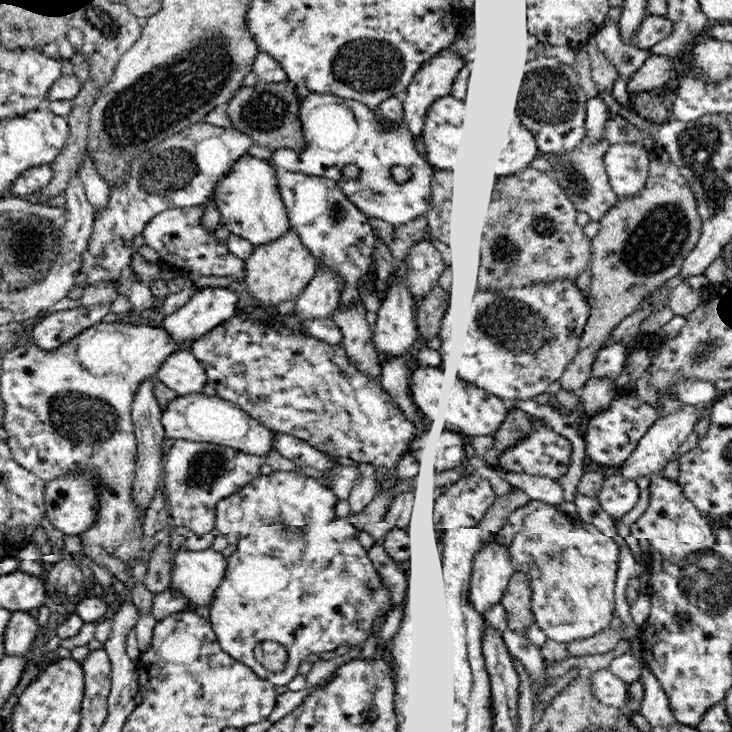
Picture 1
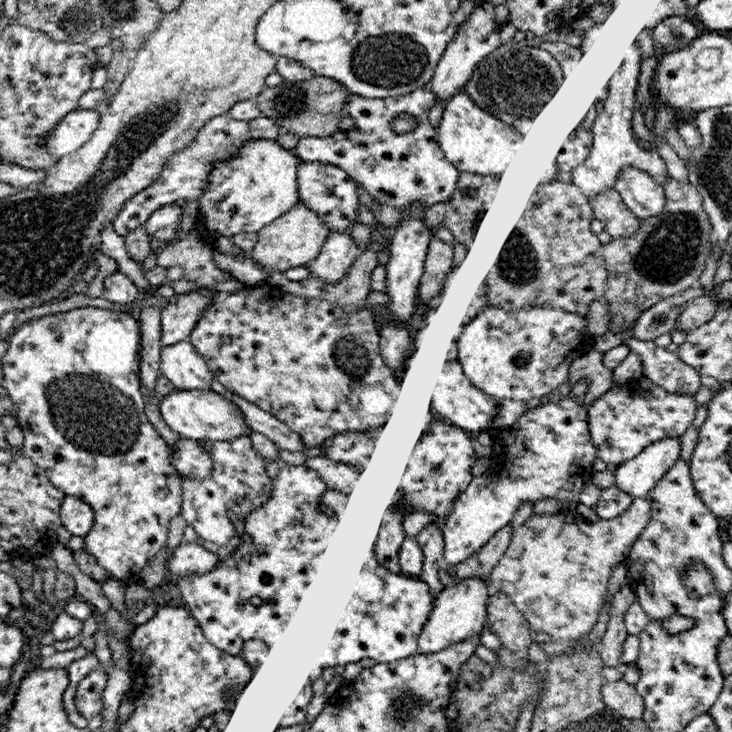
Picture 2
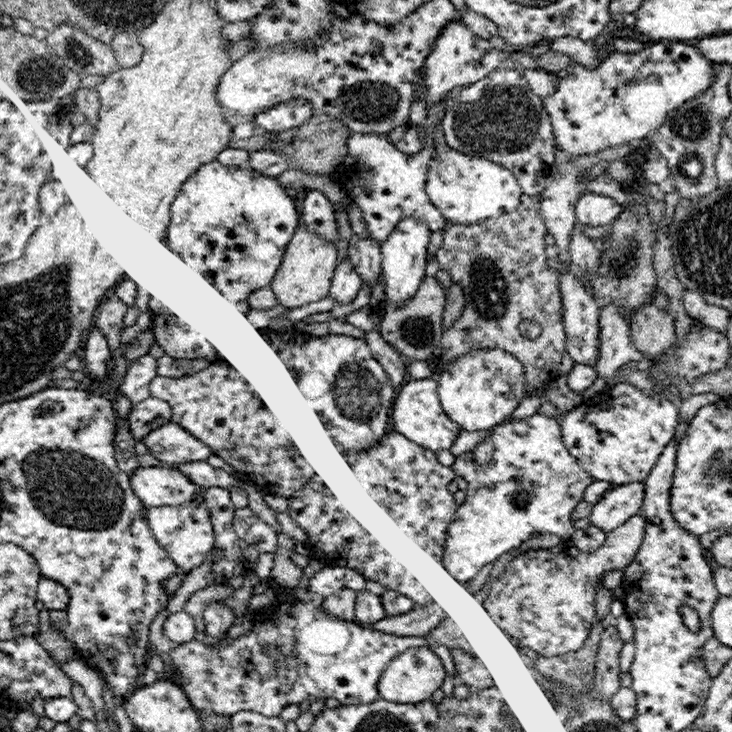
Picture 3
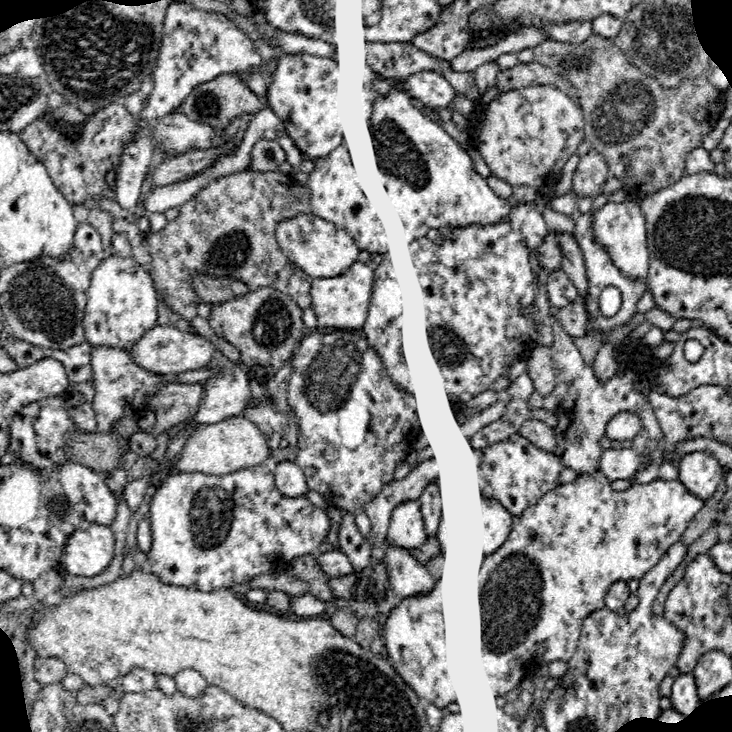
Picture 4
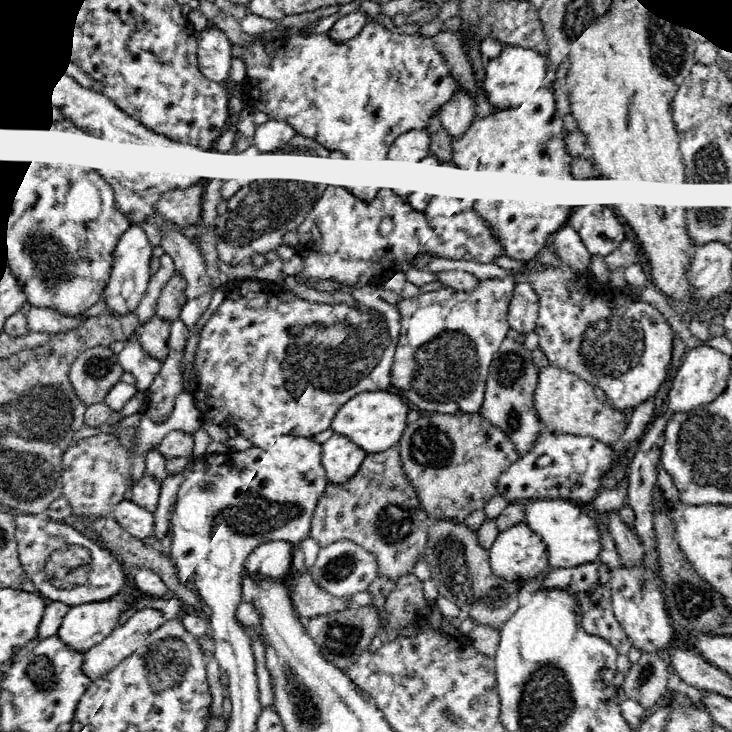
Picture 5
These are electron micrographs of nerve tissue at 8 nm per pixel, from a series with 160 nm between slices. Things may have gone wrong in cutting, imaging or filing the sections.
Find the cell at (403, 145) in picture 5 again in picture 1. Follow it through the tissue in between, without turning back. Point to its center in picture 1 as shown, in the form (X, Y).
(207, 418)

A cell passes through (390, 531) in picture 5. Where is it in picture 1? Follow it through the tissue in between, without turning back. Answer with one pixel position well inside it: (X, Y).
(524, 225)

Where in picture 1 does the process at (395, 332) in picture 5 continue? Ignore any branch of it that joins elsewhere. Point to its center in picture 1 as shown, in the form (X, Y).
(443, 450)

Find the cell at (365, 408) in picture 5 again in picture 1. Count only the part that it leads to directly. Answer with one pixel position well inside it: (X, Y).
(476, 412)

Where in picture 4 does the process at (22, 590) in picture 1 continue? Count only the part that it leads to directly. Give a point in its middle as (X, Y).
(712, 670)

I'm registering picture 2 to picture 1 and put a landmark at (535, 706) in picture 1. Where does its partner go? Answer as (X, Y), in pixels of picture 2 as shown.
(521, 712)

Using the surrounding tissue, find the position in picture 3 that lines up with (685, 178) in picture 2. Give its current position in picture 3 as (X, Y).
(640, 187)

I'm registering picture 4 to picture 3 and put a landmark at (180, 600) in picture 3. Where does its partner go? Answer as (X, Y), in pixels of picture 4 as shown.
(592, 468)

